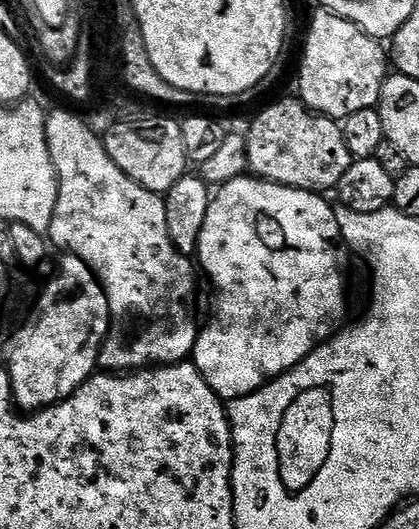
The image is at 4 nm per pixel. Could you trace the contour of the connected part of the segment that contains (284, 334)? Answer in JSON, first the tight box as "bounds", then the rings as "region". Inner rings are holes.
{"bounds":[198,176,349,399],"region":[[[255,176],[235,178],[215,191],[206,212],[208,222],[202,224],[198,259],[216,285],[216,318],[199,331],[198,365],[201,376],[220,399],[246,396],[301,365],[321,337],[320,325],[325,322],[335,327],[343,316],[344,265],[349,255],[341,242],[333,203],[326,199],[310,190],[274,184]]]}

